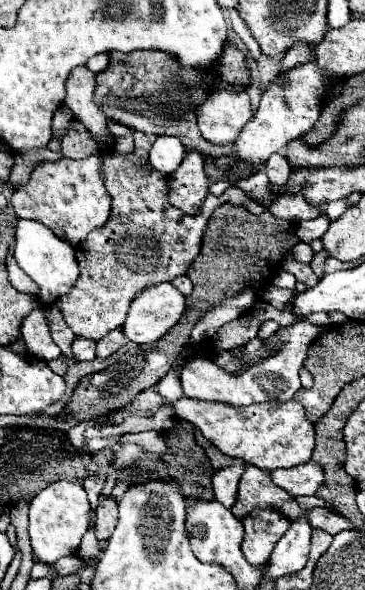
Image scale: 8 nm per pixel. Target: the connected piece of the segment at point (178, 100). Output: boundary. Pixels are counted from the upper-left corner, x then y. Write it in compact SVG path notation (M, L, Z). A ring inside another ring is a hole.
M136 50L130 54L108 52L110 62L108 68L96 76L96 102L104 110L104 114L112 120L126 124L132 130L140 130L144 134L154 136L178 136L184 144L184 150L196 150L202 158L216 160L220 156L230 156L234 152L234 144L214 146L206 142L198 130L196 108L206 100L210 90L210 72L196 72L196 68L184 70L168 52L160 50Z

